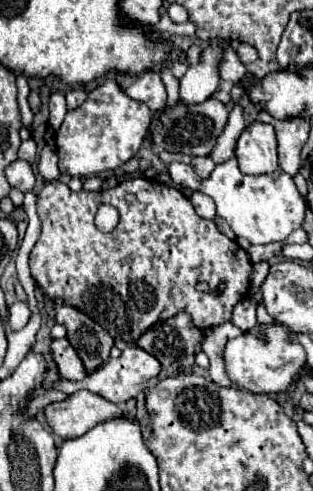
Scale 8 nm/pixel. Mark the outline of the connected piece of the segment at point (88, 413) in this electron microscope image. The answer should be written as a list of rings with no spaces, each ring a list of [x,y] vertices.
[[[77,390],[63,402],[47,404],[43,414],[51,430],[57,436],[67,438],[81,436],[87,428],[99,424],[99,420],[107,420],[107,416],[123,416],[123,408],[89,390]]]

